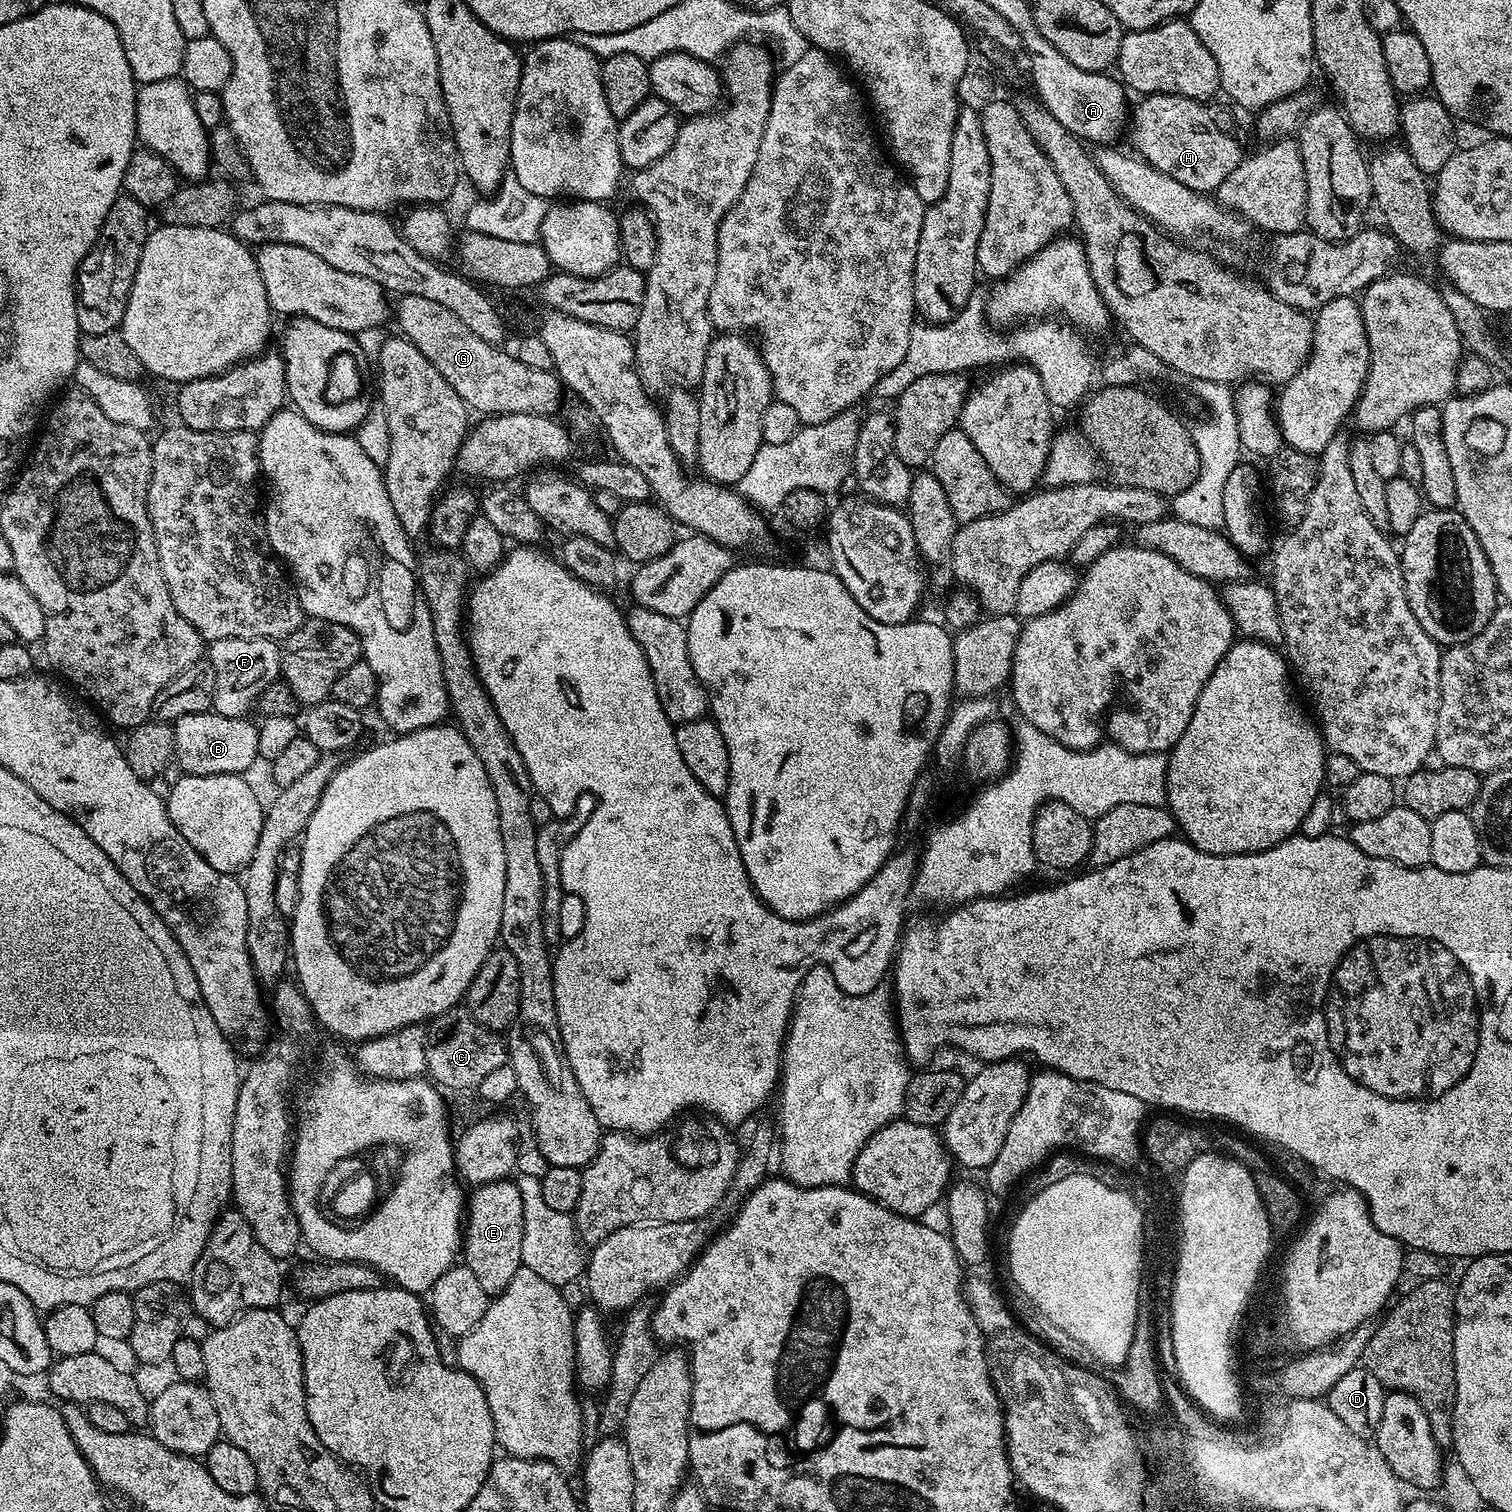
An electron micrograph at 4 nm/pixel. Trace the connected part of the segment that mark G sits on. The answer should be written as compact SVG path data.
M410 294L401 295L396 301L394 320L396 316L399 326L397 329L401 335L418 346L418 350L422 351L422 354L426 354L426 358L430 358L434 370L438 370L438 374L442 374L442 378L446 378L446 382L450 382L450 386L454 386L458 398L462 398L462 402L468 405L473 413L484 412L480 414L488 416L504 416L507 412L550 417L557 415L560 399L566 396L566 389L555 371L533 370L532 367L518 362L518 358L511 351L503 352L505 350L503 347L490 342L482 342L482 338L478 338L478 334L474 334L474 330L470 330L470 326L466 326L454 315L454 310L446 310L446 306L440 305L439 302L430 302L430 298Z

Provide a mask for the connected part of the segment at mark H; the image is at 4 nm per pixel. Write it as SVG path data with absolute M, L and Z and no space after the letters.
M1148 94L1141 100L1144 101L1137 108L1135 105L1134 111L1131 113L1130 127L1127 129L1128 136L1132 139L1131 151L1147 160L1150 166L1162 170L1162 174L1170 174L1170 178L1174 178L1174 182L1182 182L1182 186L1195 192L1212 194L1215 193L1219 184L1226 182L1226 178L1230 178L1230 174L1234 174L1234 170L1246 158L1246 151L1244 152L1243 146L1240 145L1239 138L1216 117L1211 103L1181 96L1161 96L1159 94Z

